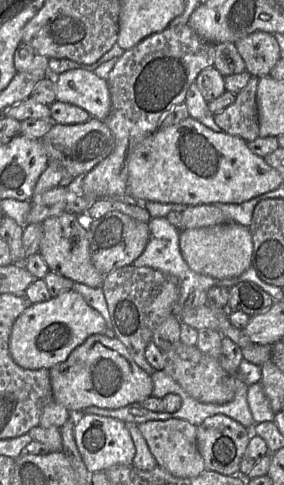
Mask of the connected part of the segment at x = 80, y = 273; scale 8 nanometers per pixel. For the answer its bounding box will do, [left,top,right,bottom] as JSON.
[39,212,105,288]

